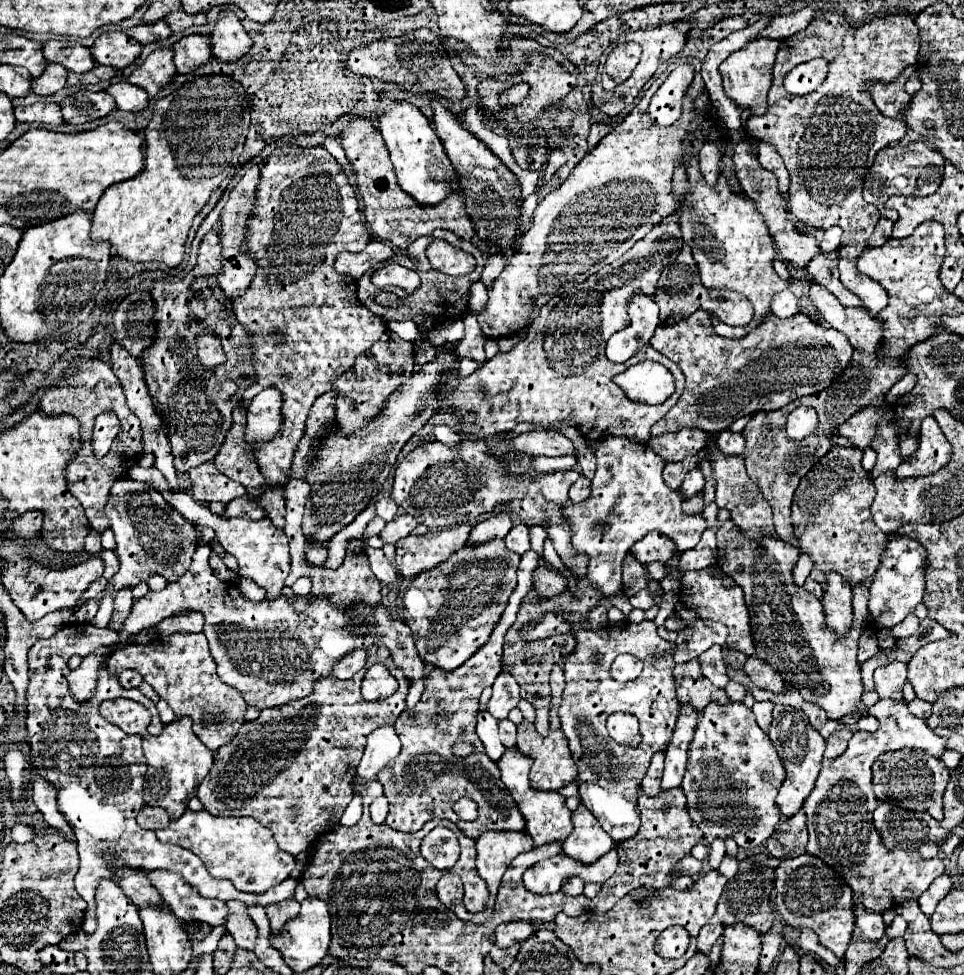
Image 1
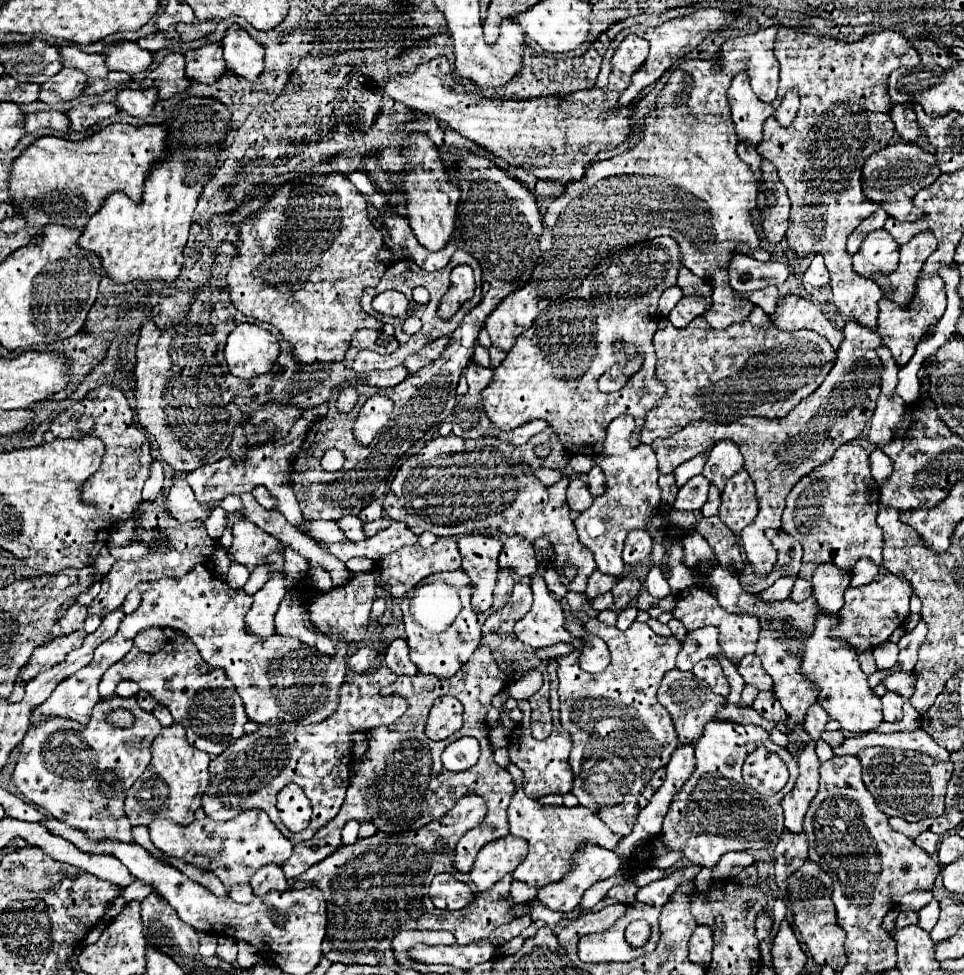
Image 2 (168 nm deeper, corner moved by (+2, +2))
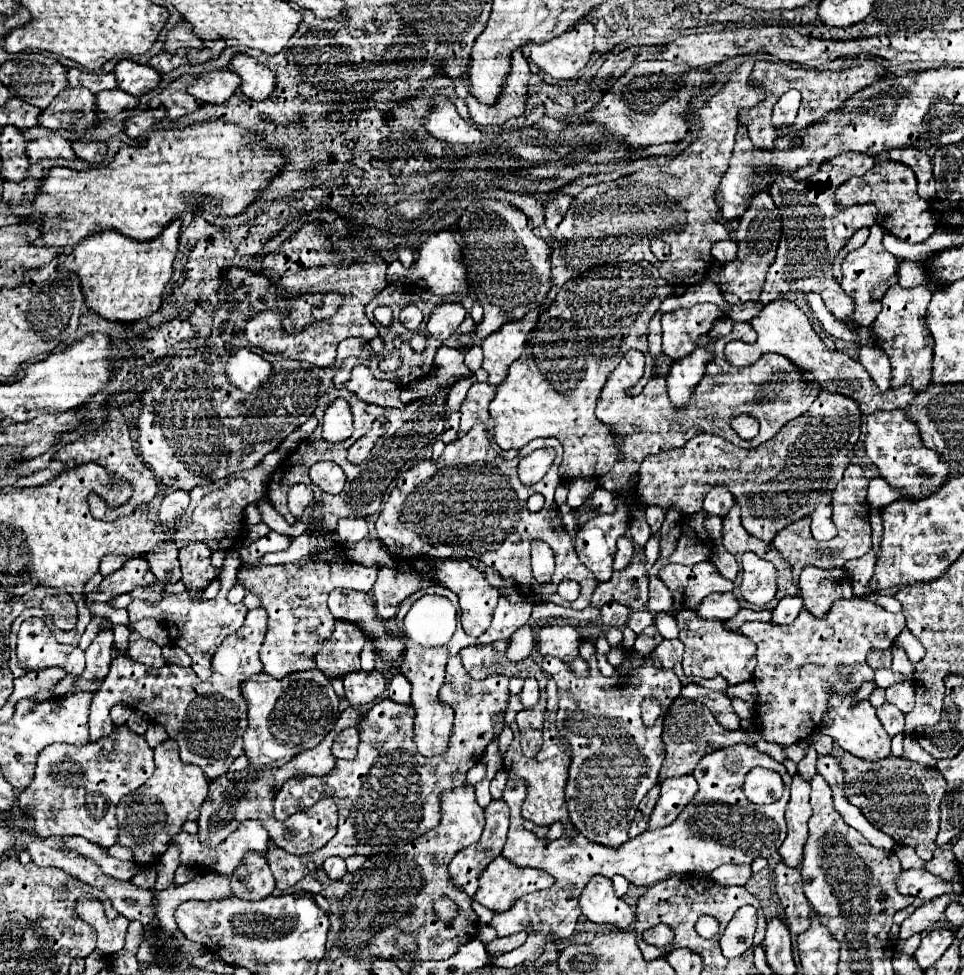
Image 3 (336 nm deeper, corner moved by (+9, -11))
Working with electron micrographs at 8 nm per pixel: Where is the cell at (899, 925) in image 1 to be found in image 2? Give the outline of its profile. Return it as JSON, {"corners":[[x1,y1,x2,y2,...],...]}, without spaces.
{"corners":[[901,911,895,925,897,925,897,929,903,929,907,925,915,925,917,919,919,919,919,913,917,911]]}

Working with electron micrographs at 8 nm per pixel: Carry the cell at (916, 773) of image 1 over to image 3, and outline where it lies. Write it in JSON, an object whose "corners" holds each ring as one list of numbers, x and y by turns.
{"corners":[[848,752,842,756,844,768,844,794,862,810,866,820,890,834,898,844,912,846,922,860,930,860,936,852,934,838,940,824,940,800,946,792,946,780,936,768,922,766,918,762,888,756,882,760,858,760]]}

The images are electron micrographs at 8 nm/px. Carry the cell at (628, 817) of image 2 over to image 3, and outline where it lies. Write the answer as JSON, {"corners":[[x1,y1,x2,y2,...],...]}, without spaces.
{"corners":[[583,640,580,644,580,655,590,662,590,676,586,680,578,680,568,664,560,658,544,656,540,666,558,682,558,716,556,726,562,738,566,738,572,746,572,764,568,770,570,792,566,792,568,812,574,828,584,834,588,840,604,844,604,846,620,846,628,840,628,826,634,818,634,812,646,792,658,782,658,770,664,760,664,742,662,742,662,716,656,720,654,726,646,726,640,716,640,704,646,698,656,698,662,704,662,710,672,704,672,698,680,696,680,680,676,678,674,670,662,670,650,660,650,656,638,656,634,648,624,648,624,660,620,666,614,668,610,678,602,676,596,666,596,650,590,640]]}

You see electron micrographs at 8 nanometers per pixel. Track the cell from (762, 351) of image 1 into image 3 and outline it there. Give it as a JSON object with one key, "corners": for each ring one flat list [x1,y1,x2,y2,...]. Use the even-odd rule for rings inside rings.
{"corners":[[734,322,734,330,728,336,716,338,716,340,712,340,710,336,702,336,698,340,698,346,714,348,714,360,710,360,712,364,706,364,706,376,702,376,698,388,694,388,694,396,690,396,688,410,674,408,670,404,670,396,666,392,666,372,670,372,674,360,670,360,666,354,656,356,656,374,650,376,646,388,638,396,622,396,622,392,616,390,616,374,608,376,606,388,602,388,602,394,596,404,596,416,600,422,610,424,614,432,622,438,620,446,626,458,614,464,614,468,606,476,598,478,600,486,604,486,610,492,614,488,624,488,630,476,634,476,640,470,640,464,648,454,680,448,692,436,704,434,704,432,722,436,740,448,756,448,762,442,770,440,774,434,778,434,778,430,786,422,802,416,810,408,810,404,818,396,818,384,804,382,802,372,798,372,796,364,790,364,786,356,782,354,764,354,752,366,734,368,726,362,722,354,724,344,730,340,742,340,746,344,752,344,756,342,756,332,748,322],[740,414,750,414,758,420,760,432,756,438,742,440,730,428,730,422]]}

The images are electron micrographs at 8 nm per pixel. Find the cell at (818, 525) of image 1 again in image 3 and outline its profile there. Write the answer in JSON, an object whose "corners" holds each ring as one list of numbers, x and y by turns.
{"corners":[[850,464,844,472,844,478,838,482,838,486,832,492,832,520,838,528,838,534,834,540,828,542,816,542,810,534,810,516,804,516,802,520,796,520,788,524,782,532,776,534,772,544,788,558,792,572,794,572,794,584,798,584,798,576,802,568,806,566,818,566,824,570,834,570,834,568,844,568,844,564,852,558,862,558,872,550,872,540,870,540,870,506,866,502,866,488,868,488,868,478,864,476,862,466]]}

